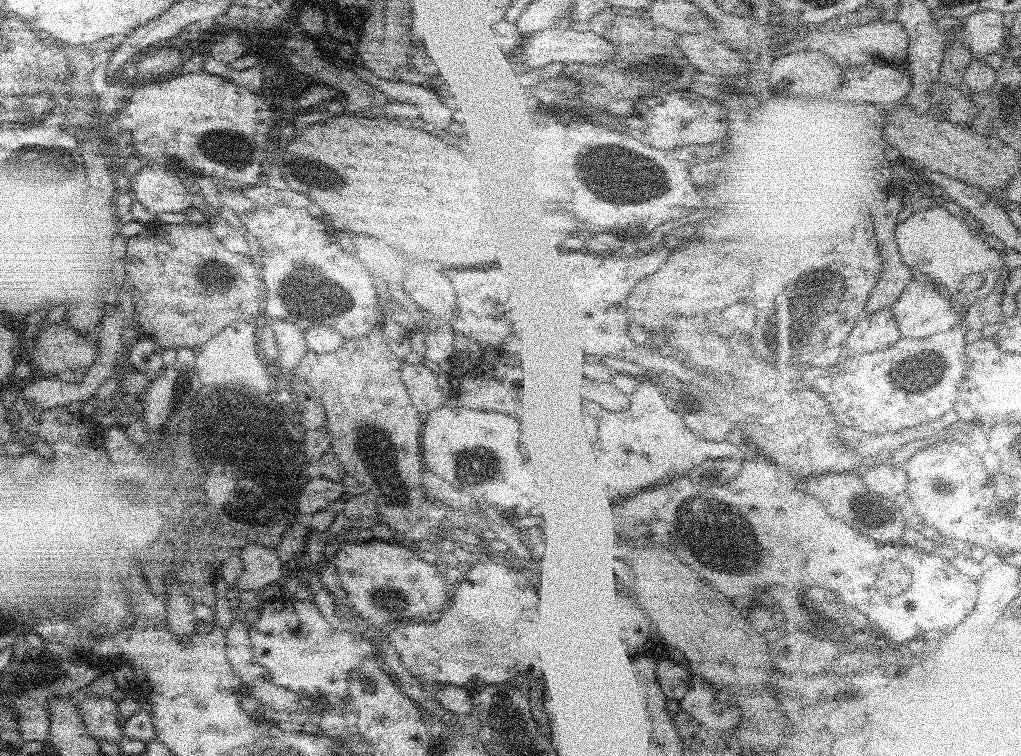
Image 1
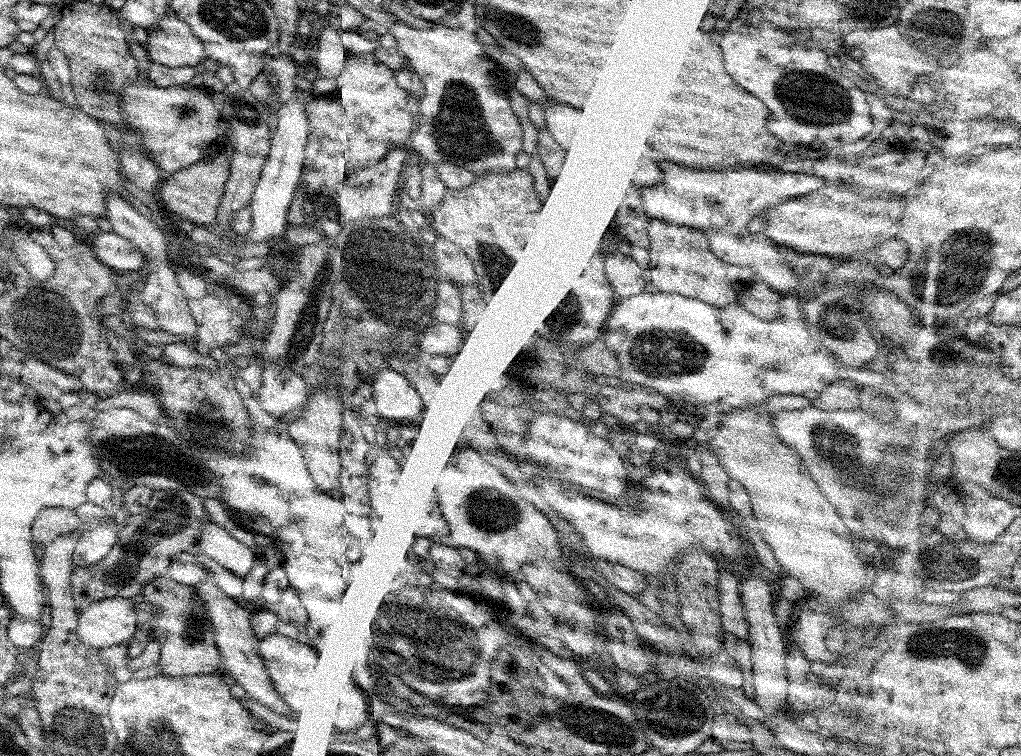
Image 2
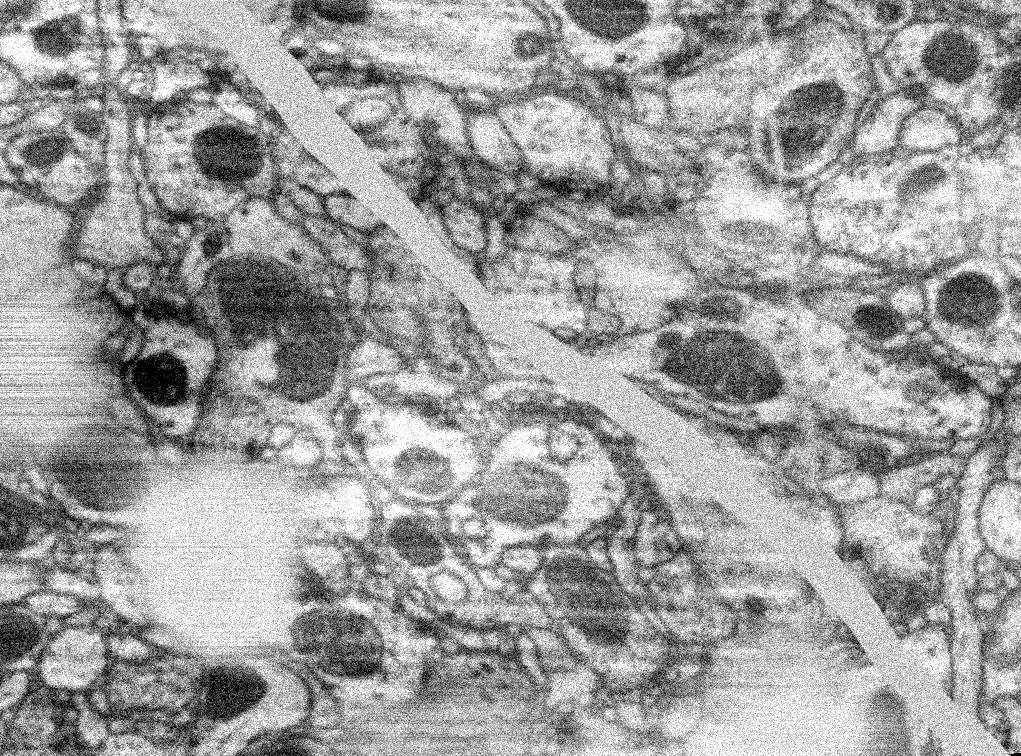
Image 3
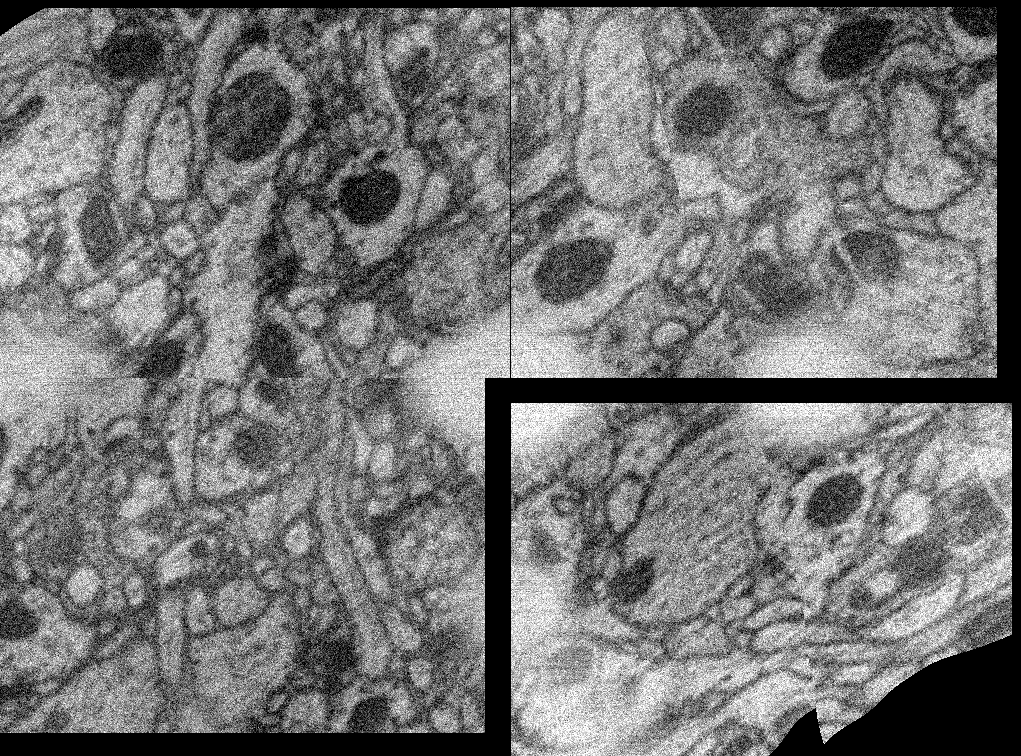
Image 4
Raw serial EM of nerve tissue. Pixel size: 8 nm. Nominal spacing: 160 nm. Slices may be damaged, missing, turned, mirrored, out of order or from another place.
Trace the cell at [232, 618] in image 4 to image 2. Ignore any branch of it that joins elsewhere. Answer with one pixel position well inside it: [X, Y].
[194, 193]

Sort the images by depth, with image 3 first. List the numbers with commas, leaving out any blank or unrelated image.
3, 1, 2, 4

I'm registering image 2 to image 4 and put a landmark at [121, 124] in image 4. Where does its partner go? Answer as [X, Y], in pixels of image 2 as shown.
[265, 711]

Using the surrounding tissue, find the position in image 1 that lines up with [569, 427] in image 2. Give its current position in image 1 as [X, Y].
[398, 556]

